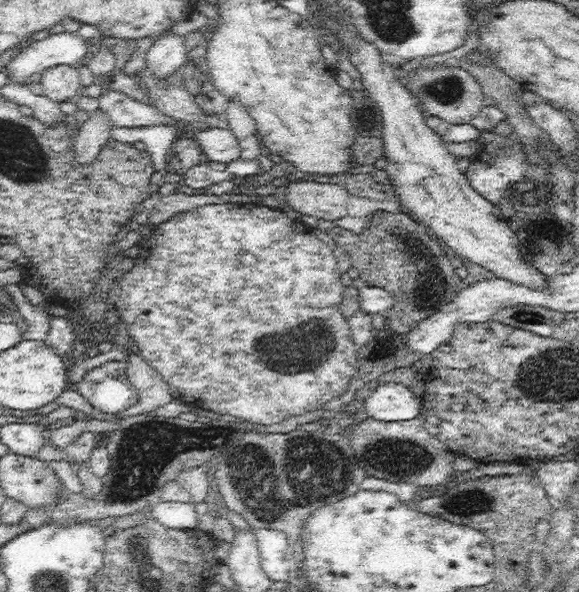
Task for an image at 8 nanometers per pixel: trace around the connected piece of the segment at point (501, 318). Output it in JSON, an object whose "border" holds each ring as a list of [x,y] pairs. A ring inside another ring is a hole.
{"border":[[[519,304],[498,309],[492,319],[518,329],[534,331],[541,337],[555,337],[556,327],[553,323],[555,311],[543,306]]]}

